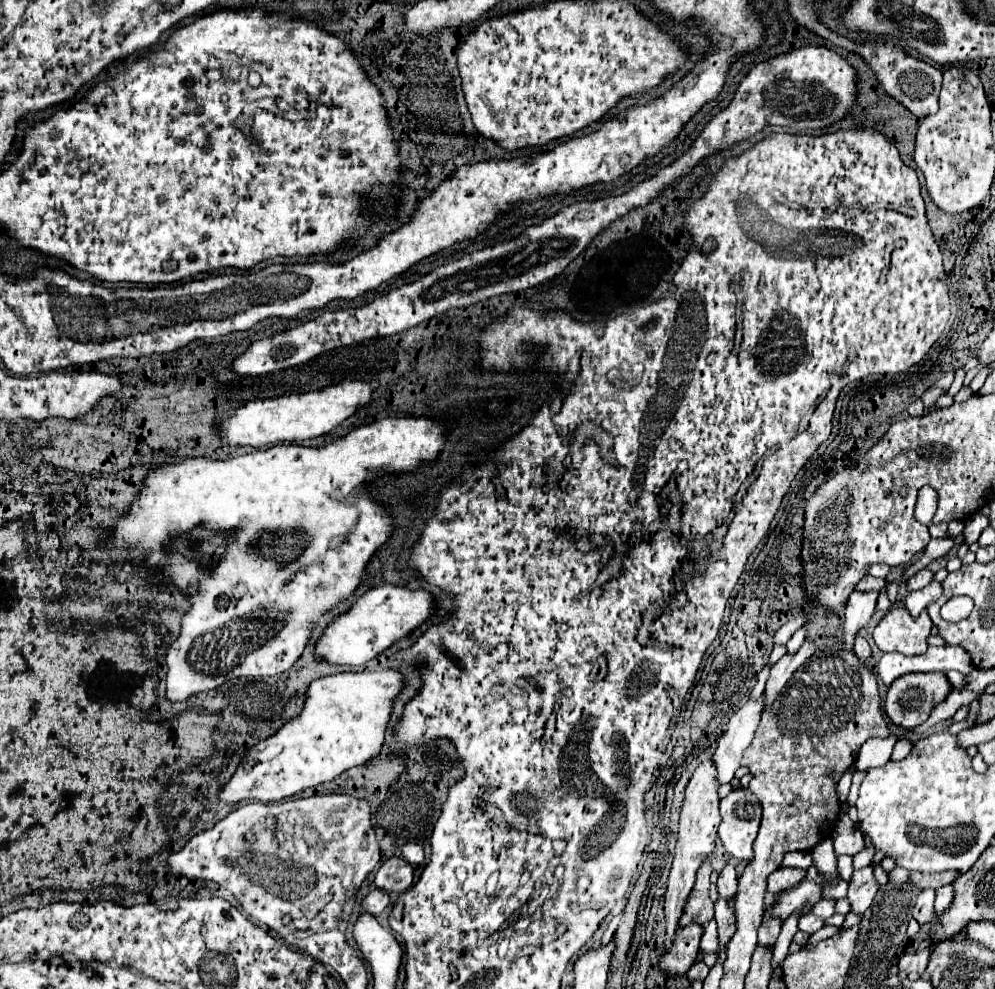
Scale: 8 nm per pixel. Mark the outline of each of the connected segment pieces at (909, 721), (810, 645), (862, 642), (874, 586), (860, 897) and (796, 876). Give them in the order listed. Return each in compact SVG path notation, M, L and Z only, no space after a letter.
M908 673L900 679L896 679L886 693L886 715L890 717L890 721L898 727L902 727L904 731L912 731L918 725L922 725L928 719L928 713L932 711L934 705L938 705L940 701L944 701L944 697L948 695L948 689L952 685L948 683L944 673Z
M806 639L804 645L796 651L796 653L786 653L770 671L770 679L766 683L766 691L764 691L764 697L766 697L766 705L770 705L776 695L780 693L780 689L786 685L786 681L792 677L792 673L812 657L812 653L816 651L816 645L812 639Z
M856 637L856 643L854 643L854 653L858 655L860 661L866 661L870 657L870 645L864 637Z
M866 575L866 577L860 579L860 583L856 585L856 589L860 589L860 591L882 591L884 585L886 583L882 579L876 579L872 575Z
M872 865L856 869L850 881L850 887L848 887L848 899L852 903L852 913L864 913L870 907L878 889L880 885L874 877Z
M780 867L768 877L768 893L776 895L780 889L788 889L788 885L796 885L796 881L802 881L806 877L804 869L790 869L790 867Z

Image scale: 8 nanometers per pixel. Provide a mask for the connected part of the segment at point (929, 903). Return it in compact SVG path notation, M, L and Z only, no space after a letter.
M924 889L914 905L914 919L924 925L930 923L934 917L934 889Z

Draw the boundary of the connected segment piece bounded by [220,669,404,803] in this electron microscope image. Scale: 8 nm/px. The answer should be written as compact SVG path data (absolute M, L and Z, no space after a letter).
M386 669L378 673L362 671L362 673L336 673L330 677L322 677L312 681L308 687L306 705L300 715L296 715L290 723L286 723L276 735L270 739L258 743L252 747L246 757L242 759L240 767L232 775L232 779L226 783L226 787L220 791L220 799L226 803L238 803L238 801L282 801L286 797L292 797L308 787L316 787L320 783L332 781L344 771L364 765L372 757L376 757L382 751L386 727L392 715L392 705L396 697L404 689L404 677L396 669Z

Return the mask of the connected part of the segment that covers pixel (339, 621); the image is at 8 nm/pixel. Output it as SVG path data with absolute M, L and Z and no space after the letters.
M380 585L366 591L348 613L342 613L328 625L322 639L316 643L316 655L336 665L364 665L408 637L414 629L426 623L436 611L436 601L426 589L408 589L398 585Z

